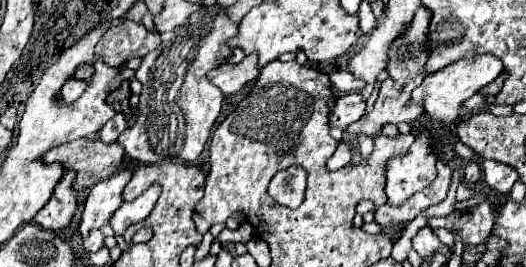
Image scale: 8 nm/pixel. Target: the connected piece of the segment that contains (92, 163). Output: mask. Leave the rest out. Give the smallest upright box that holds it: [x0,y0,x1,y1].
[43,137,125,189]

